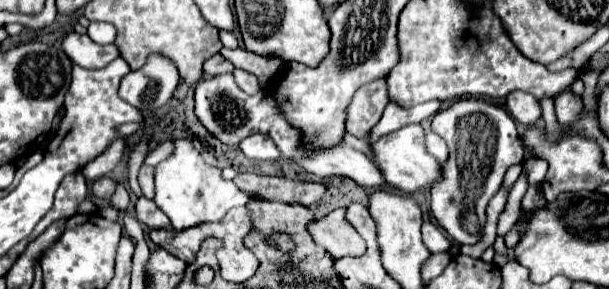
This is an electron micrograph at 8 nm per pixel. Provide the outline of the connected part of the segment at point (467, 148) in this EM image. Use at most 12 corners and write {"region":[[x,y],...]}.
{"region":[[465,98],[431,130],[449,146],[431,212],[457,244],[525,158],[501,106]]}

